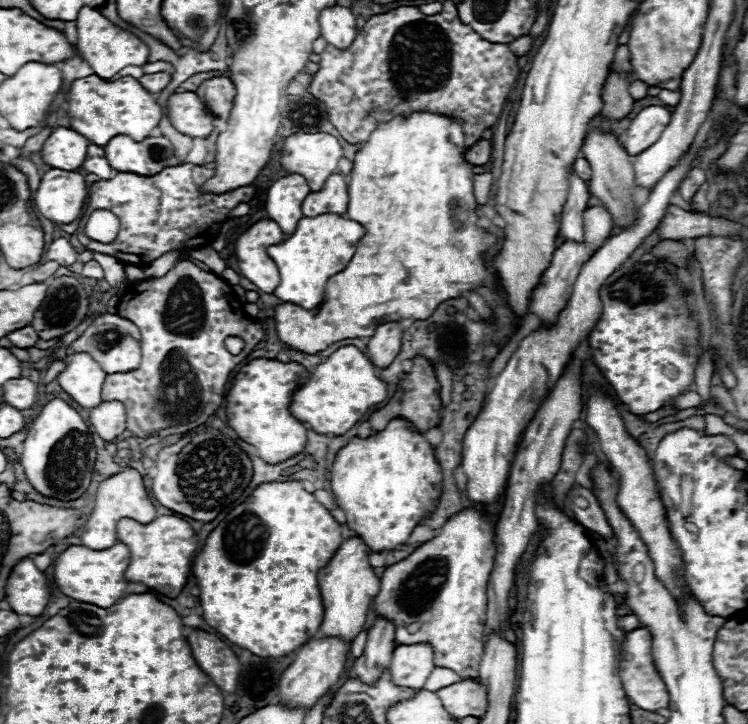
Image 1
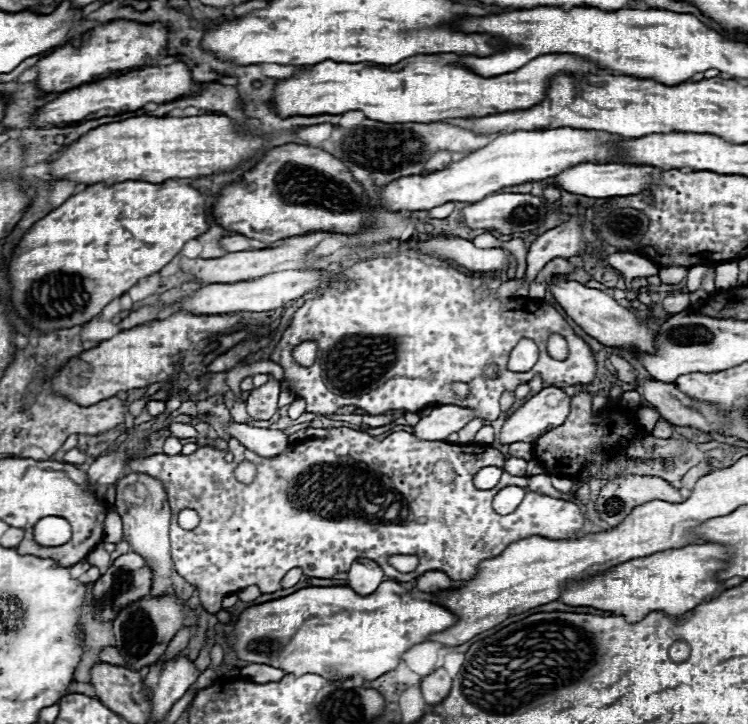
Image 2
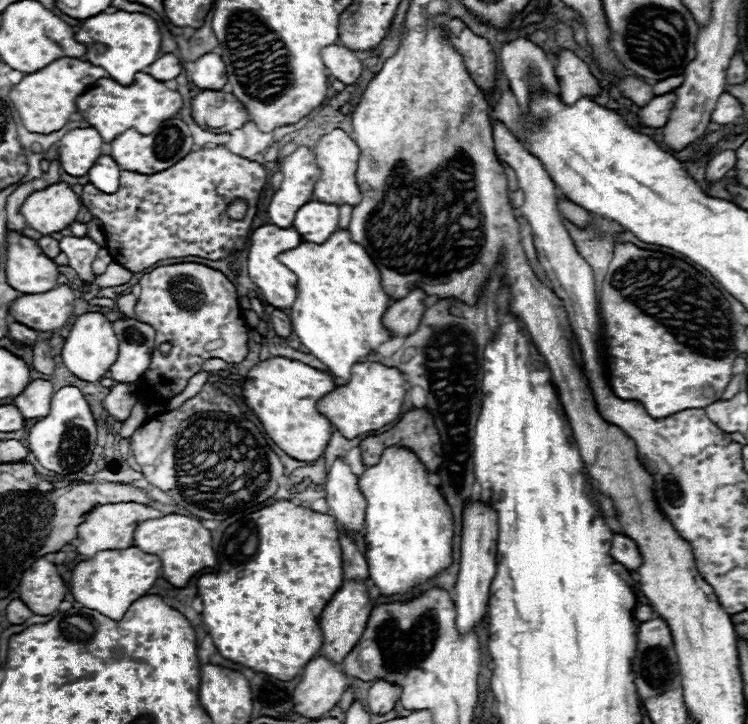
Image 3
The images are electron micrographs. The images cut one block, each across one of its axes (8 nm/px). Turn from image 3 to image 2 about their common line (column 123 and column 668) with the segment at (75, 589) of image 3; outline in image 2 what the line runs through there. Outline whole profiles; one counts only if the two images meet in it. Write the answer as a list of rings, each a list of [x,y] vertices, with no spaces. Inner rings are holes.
[[[690,544],[684,548],[672,548],[668,552],[656,552],[646,556],[644,560],[630,560],[628,564],[620,564],[620,568],[612,568],[612,572],[604,572],[604,576],[592,576],[592,580],[584,580],[584,584],[572,584],[572,588],[564,588],[560,600],[568,606],[592,606],[598,610],[608,610],[616,616],[626,616],[628,622],[640,622],[650,612],[664,612],[668,618],[676,620],[682,614],[694,610],[704,600],[710,600],[724,592],[724,582],[716,578],[716,572],[728,568],[730,552],[720,544]]]

